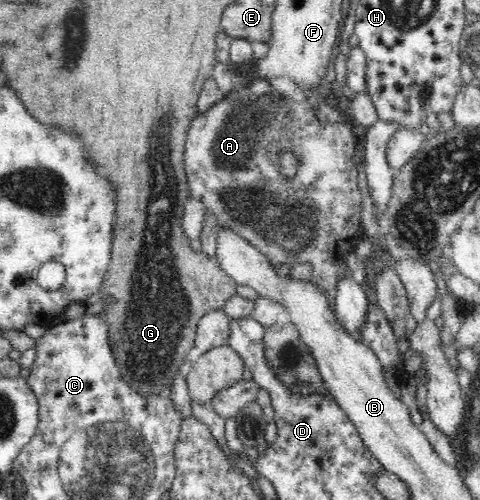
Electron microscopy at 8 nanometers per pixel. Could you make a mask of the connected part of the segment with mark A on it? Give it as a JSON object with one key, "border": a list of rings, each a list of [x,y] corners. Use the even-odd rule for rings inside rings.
{"border":[[[250,84],[246,86],[240,85],[233,92],[228,92],[226,96],[221,96],[218,102],[214,106],[210,106],[204,113],[198,113],[189,126],[183,157],[185,158],[185,173],[189,182],[190,196],[200,201],[207,209],[216,214],[222,226],[232,229],[251,245],[254,245],[273,265],[288,264],[291,268],[301,262],[310,263],[313,278],[311,284],[322,288],[324,293],[328,295],[330,307],[334,307],[338,282],[342,282],[342,278],[346,277],[347,273],[346,269],[342,268],[340,264],[343,262],[344,257],[352,253],[356,245],[366,237],[360,225],[362,198],[360,197],[360,189],[358,189],[358,171],[356,171],[356,166],[352,162],[354,152],[357,151],[357,132],[353,123],[346,123],[345,121],[338,121],[335,124],[330,122],[322,124],[316,113],[314,113],[314,108],[307,100],[296,102],[277,91],[255,96],[250,92]],[[288,150],[297,154],[296,157],[298,157],[298,174],[294,174],[294,178],[286,178],[279,171],[280,152]]]}

